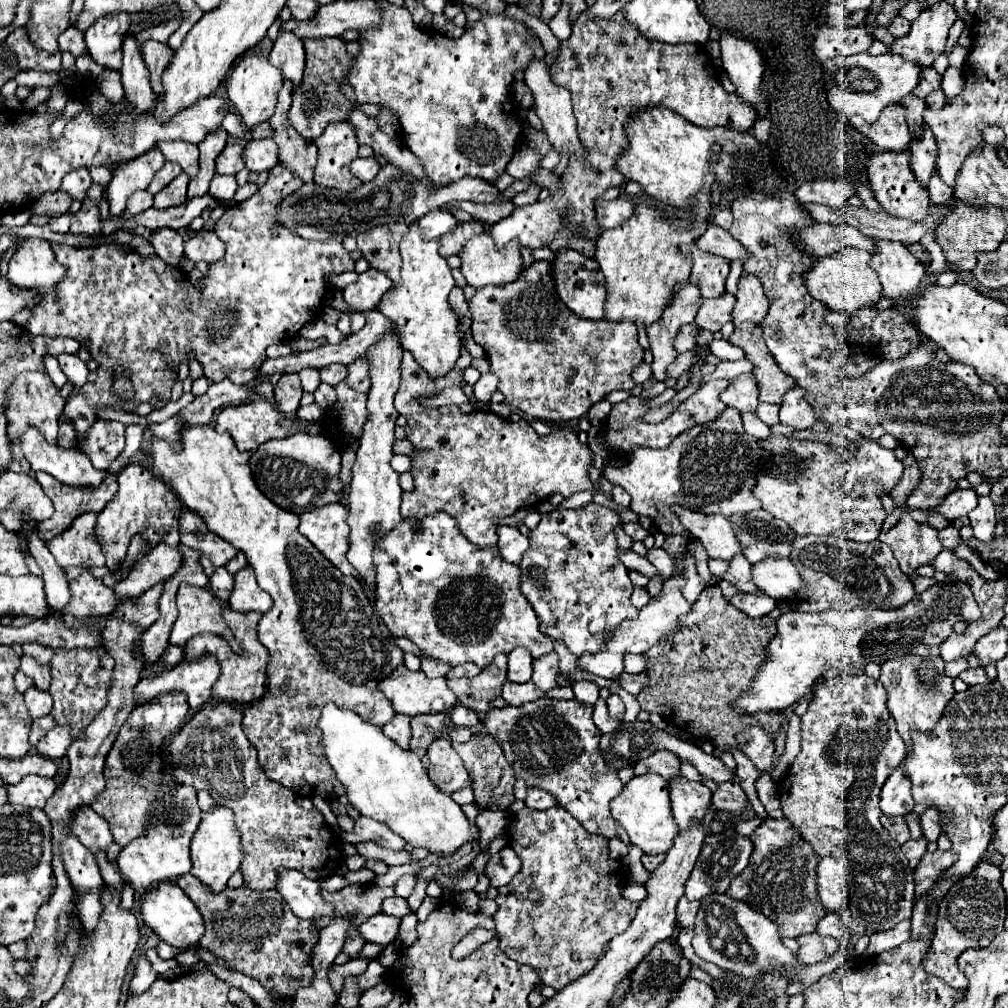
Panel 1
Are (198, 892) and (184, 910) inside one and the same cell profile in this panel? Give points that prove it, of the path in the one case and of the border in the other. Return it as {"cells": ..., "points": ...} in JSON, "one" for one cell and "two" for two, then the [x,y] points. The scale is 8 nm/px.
{"cells":"two","points":[[174,883],[184,890],[184,893],[196,905],[202,916],[205,931],[199,944]]}

